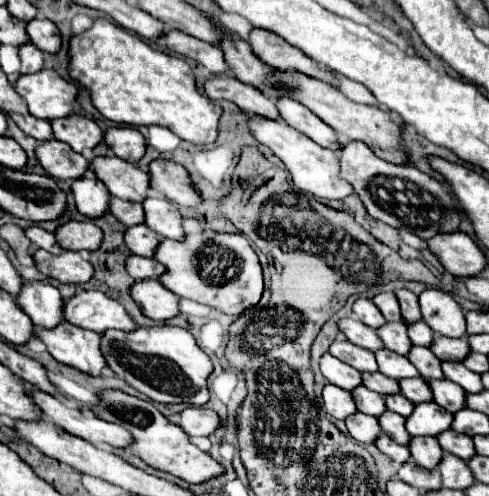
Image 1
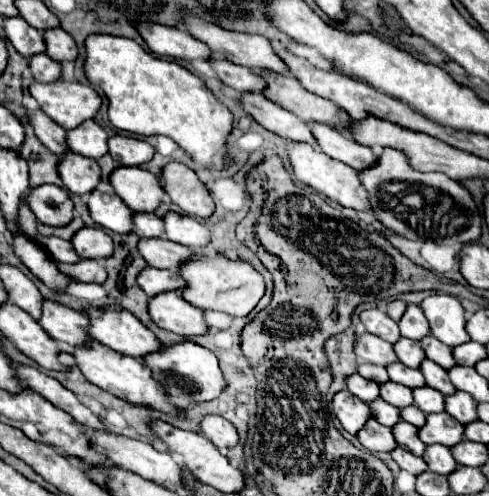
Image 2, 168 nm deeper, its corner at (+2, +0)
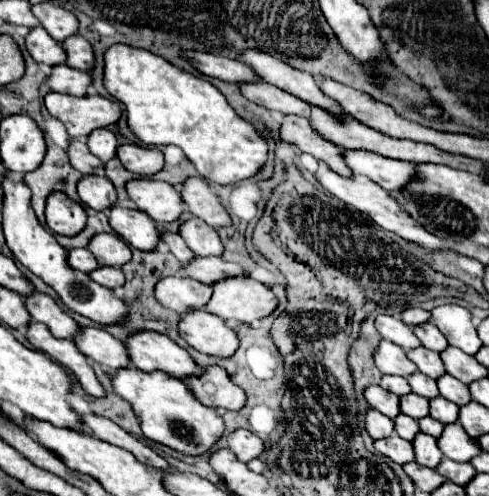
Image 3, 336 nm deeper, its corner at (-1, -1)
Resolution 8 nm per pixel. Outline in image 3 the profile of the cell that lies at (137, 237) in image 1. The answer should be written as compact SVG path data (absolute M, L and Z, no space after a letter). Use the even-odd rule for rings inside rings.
M195 257L187 267L185 275L191 279L197 279L201 283L213 285L217 279L229 279L229 277L239 277L245 275L241 265L227 263L221 257Z

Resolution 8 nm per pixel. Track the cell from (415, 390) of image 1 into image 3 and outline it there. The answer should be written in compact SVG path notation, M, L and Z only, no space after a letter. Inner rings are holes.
M445 397L431 399L431 417L437 419L437 421L441 421L443 425L455 423L457 417L459 417L459 405L447 401Z

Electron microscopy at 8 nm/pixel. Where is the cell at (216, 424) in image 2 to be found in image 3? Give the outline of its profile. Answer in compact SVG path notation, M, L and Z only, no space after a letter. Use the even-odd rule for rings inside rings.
M237 429L233 435L227 437L229 449L243 461L249 463L251 459L261 457L261 453L265 451L265 443L263 439L259 439L255 433L247 431L247 429Z

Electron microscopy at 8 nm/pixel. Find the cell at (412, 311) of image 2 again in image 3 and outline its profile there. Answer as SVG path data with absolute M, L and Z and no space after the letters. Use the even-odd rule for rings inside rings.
M423 323L423 325L415 325L413 327L413 331L415 331L415 335L419 335L419 339L421 339L421 343L423 343L423 347L427 347L427 349L431 349L431 351L437 351L437 353L441 353L441 351L445 351L447 349L447 339L443 337L443 333L433 325L433 323Z

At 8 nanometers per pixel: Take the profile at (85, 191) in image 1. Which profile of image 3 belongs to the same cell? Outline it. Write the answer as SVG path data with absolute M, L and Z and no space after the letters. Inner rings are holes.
M115 205L107 211L107 217L113 231L123 237L131 247L141 251L157 249L161 241L161 231L157 229L157 223L151 221L151 217L147 217L143 211Z

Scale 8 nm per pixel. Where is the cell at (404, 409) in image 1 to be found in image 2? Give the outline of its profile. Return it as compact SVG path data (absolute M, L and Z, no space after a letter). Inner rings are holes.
M404 406L404 408L400 408L400 418L414 424L414 426L422 426L426 416L416 406Z

